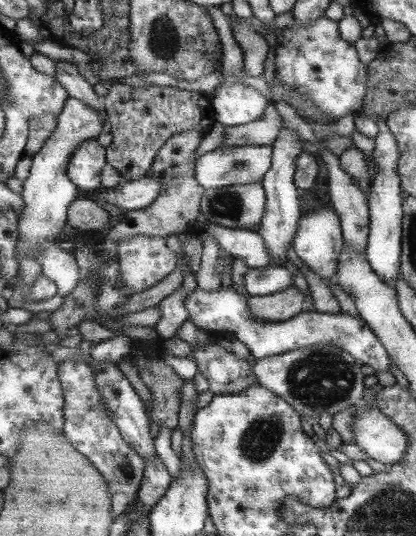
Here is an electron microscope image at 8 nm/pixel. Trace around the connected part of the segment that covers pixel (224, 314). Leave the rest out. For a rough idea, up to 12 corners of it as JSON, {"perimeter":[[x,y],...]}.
{"perimeter":[[234,286],[197,287],[188,321],[229,332],[257,360],[332,343],[372,370],[388,354],[361,317],[252,314]]}

